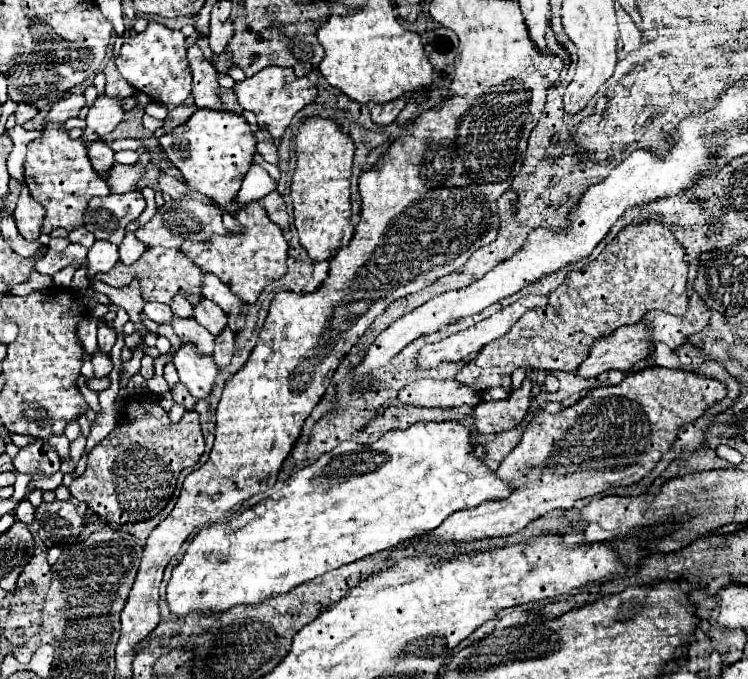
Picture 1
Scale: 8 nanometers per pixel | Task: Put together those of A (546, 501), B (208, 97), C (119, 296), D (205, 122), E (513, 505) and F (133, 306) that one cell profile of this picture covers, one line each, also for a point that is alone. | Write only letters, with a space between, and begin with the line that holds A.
A E
B
C F
D

